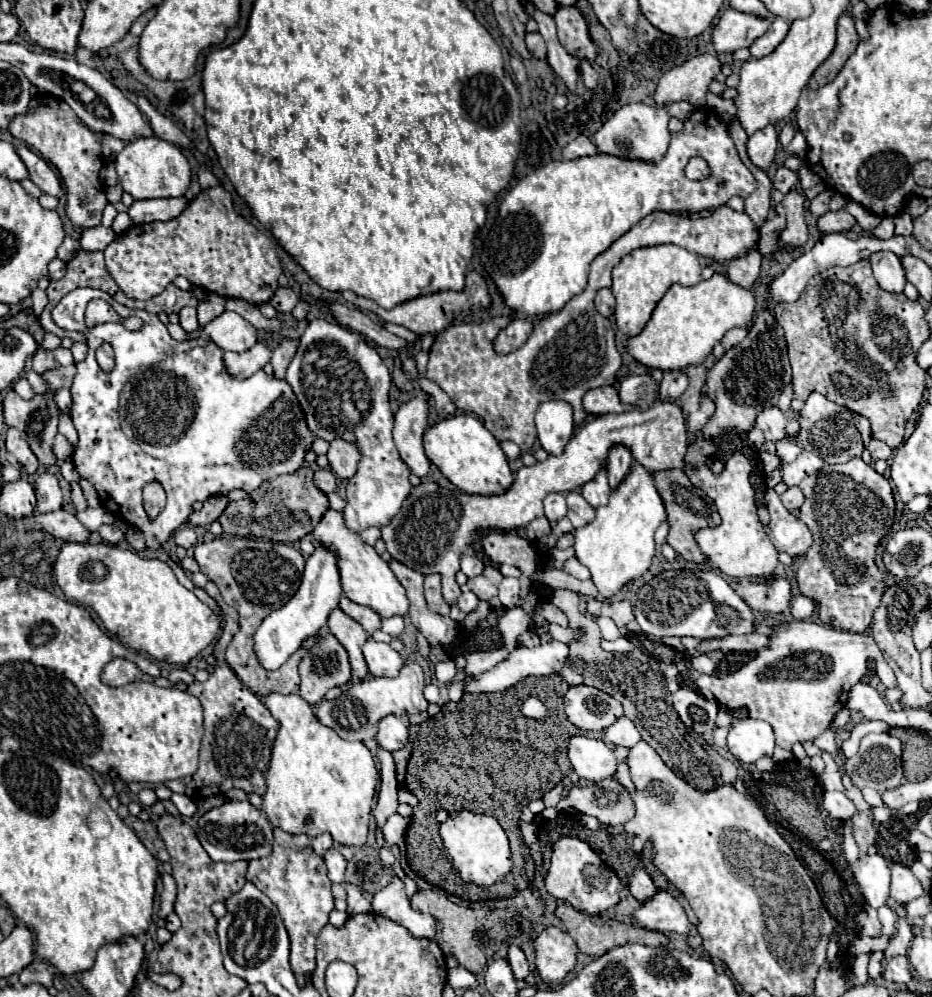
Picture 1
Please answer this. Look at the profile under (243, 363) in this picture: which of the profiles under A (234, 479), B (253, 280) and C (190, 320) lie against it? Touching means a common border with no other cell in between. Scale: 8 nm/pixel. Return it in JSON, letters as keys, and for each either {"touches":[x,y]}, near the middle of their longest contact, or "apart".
{"A":{"touches":[230,374]},"B":"apart","C":"apart"}

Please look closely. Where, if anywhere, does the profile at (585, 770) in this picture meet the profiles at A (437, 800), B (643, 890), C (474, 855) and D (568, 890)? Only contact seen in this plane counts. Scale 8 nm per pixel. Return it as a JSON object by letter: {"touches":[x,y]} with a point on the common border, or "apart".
{"A":{"touches":[569,744]},"B":"apart","C":"apart","D":"apart"}

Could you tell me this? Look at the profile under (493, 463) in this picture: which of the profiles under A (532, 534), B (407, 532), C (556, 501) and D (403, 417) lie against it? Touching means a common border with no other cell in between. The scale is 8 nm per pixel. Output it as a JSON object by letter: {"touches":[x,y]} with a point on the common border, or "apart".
{"A":"apart","B":{"touches":[488,494]},"C":"apart","D":{"touches":[424,450]}}

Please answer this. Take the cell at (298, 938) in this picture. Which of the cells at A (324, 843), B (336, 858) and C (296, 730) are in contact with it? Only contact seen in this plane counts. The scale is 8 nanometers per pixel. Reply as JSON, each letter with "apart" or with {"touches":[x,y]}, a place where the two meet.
{"A":{"touches":[313,850]},"B":{"touches":[326,871]},"C":{"touches":[292,833]}}

